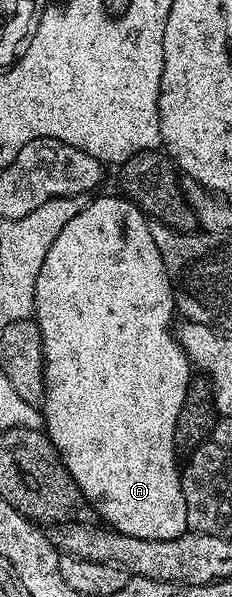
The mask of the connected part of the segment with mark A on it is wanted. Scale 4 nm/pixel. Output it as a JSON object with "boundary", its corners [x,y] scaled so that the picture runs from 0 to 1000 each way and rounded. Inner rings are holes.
{"boundary":[[[496,325],[496,327],[500,327],[500,328],[431,328],[431,330],[422,330],[422,332],[418,332],[418,335],[409,335],[409,333],[401,333],[401,335],[397,335],[397,337],[392,337],[392,338],[388,338],[388,340],[379,340],[379,343],[371,343],[371,347],[366,347],[366,348],[362,348],[362,350],[358,350],[358,352],[349,352],[349,355],[345,355],[345,357],[336,357],[336,358],[328,358],[328,360],[319,360],[319,365],[310,365],[310,367],[302,367],[302,372],[297,372],[297,374],[289,374],[289,377],[284,377],[284,379],[276,379],[276,380],[272,380],[272,384],[267,384],[267,392],[250,392],[250,399],[233,399],[233,412],[216,412],[216,419],[211,419],[211,420],[207,420],[207,424],[203,424],[203,425],[198,425],[198,434],[190,434],[190,437],[185,437],[185,439],[181,439],[181,454],[177,454],[177,456],[168,456],[168,459],[164,459],[164,472],[159,472],[159,474],[155,474],[155,477],[151,477],[151,479],[147,479],[147,513],[151,513],[151,514],[155,514],[155,521],[151,521],[151,524],[147,524],[147,534],[151,534],[151,539],[155,539],[155,543],[159,543],[159,544],[164,544],[164,548],[172,548],[172,558],[177,558],[177,559],[181,559],[181,573],[177,573],[177,575],[172,575],[172,586],[177,586],[177,591],[181,591],[181,595],[185,595],[185,600],[190,600],[190,675],[185,675],[185,678],[181,678],[181,710],[185,710],[185,715],[190,715],[190,717],[194,717],[194,719],[198,719],[198,722],[203,722],[203,725],[207,725],[207,732],[211,732],[211,734],[216,734],[216,735],[224,735],[224,745],[233,745],[233,749],[241,749],[241,752],[246,752],[246,754],[250,754],[250,760],[254,760],[254,762],[259,762],[259,765],[263,765],[263,767],[267,767],[267,774],[272,774],[272,776],[276,776],[276,779],[280,779],[280,781],[284,781],[284,787],[302,787],[302,794],[306,794],[306,796],[310,796],[310,799],[315,799],[315,801],[319,801],[319,807],[336,807],[336,814],[341,814],[341,816],[345,816],[345,819],[349,819],[349,821],[353,821],[353,827],[358,827],[358,829],[362,829],[362,834],[366,834],[366,838],[375,838],[375,839],[379,839],[379,843],[384,843],[384,846],[388,846],[388,851],[392,851],[392,856],[397,856],[397,858],[401,858],[401,859],[409,859],[409,863],[414,863],[414,858],[418,858],[418,861],[422,861],[422,863],[431,863],[431,864],[435,864],[435,868],[440,868],[440,869],[448,869],[448,871],[435,871],[435,873],[444,873],[444,876],[448,876],[448,878],[453,878],[453,879],[461,879],[461,883],[474,883],[474,884],[491,884],[491,886],[500,886],[500,889],[504,889],[504,891],[522,891],[522,893],[526,893],[526,894],[560,894],[560,896],[565,896],[565,898],[573,898],[573,899],[578,899],[578,901],[664,901],[664,903],[668,903],[668,905],[728,905],[728,903],[733,903],[733,901],[767,901],[767,899],[772,899],[772,898],[784,898],[784,896],[793,896],[793,893],[797,893],[797,891],[806,891],[806,889],[815,889],[815,883],[810,883],[810,876],[806,876],[806,874],[802,874],[802,834],[797,834],[797,832],[793,832],[793,829],[789,829],[789,827],[784,827],[784,814],[780,814],[780,812],[776,812],[776,794],[780,794],[780,786],[776,786],[776,784],[772,784],[772,782],[767,782],[767,771],[763,771],[763,777],[759,777],[759,757],[763,757],[763,759],[767,759],[767,745],[763,745],[763,740],[759,740],[759,709],[763,709],[763,707],[767,707],[767,687],[784,687],[784,667],[802,667],[802,647],[806,647],[806,645],[810,645],[810,638],[815,638],[815,635],[819,635],[819,611],[815,611],[815,608],[810,608],[810,596],[806,596],[806,593],[802,593],[802,591],[797,591],[797,590],[793,590],[793,588],[789,588],[789,586],[784,586],[784,580],[780,580],[780,578],[776,578],[776,575],[767,575],[767,571],[759,571],[759,564],[754,564],[754,561],[750,561],[750,556],[746,556],[746,551],[741,551],[741,549],[737,549],[737,548],[733,548],[733,544],[737,544],[737,543],[741,543],[741,541],[746,541],[746,536],[741,536],[741,529],[746,529],[746,531],[754,531],[754,529],[759,529],[759,528],[763,528],[763,519],[759,519],[759,494],[754,494],[754,492],[746,492],[746,489],[741,489],[741,474],[737,474],[737,472],[733,472],[733,466],[728,466],[728,464],[724,464],[724,461],[720,461],[720,459],[716,459],[716,446],[698,446],[698,425],[681,425],[681,412],[664,412],[664,392],[647,392],[647,369],[642,369],[642,363],[634,363],[634,362],[625,362],[625,358],[621,358],[621,353],[616,353],[616,352],[612,352],[612,350],[608,350],[608,348],[603,348],[603,347],[595,347],[595,343],[586,343],[586,342],[573,342],[573,340],[569,340],[569,337],[565,337],[565,335],[556,335],[556,333],[547,333],[547,332],[539,332],[539,330],[534,330],[534,328],[530,328],[530,327],[517,327],[517,325]]]}

